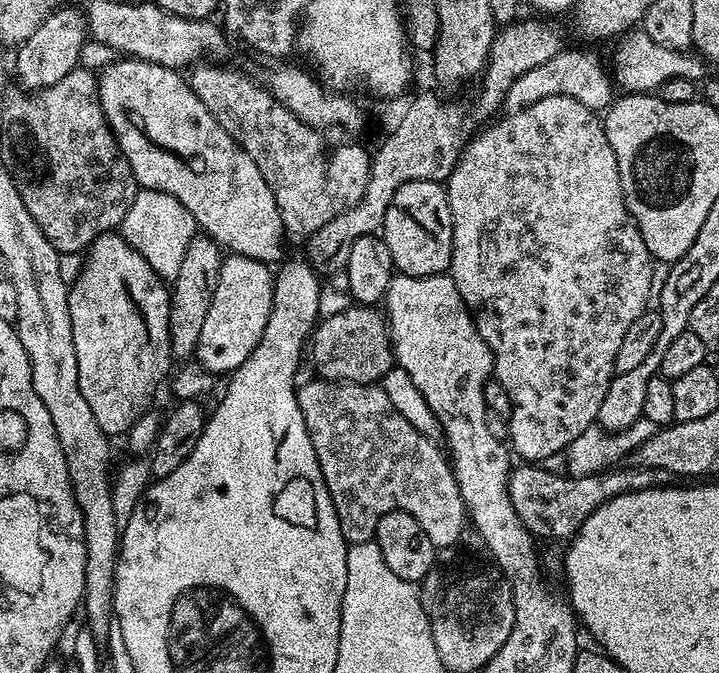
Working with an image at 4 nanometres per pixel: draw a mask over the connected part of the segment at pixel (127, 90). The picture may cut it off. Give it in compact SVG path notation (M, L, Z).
M116 58L99 73L98 95L104 111L104 118L112 127L112 133L116 135L116 144L120 147L122 155L128 159L130 170L140 188L158 190L162 194L170 194L170 198L178 198L178 202L182 202L182 206L186 206L186 210L190 210L190 214L196 220L197 229L207 239L216 241L221 249L237 256L260 260L266 265L271 265L272 260L279 261L281 259L279 256L284 252L284 240L286 241L284 223L282 222L282 214L278 214L278 204L274 202L274 196L270 194L270 188L266 186L266 178L262 178L262 170L258 170L258 166L254 166L254 158L250 158L250 154L244 152L244 149L236 143L235 138L226 134L226 130L222 130L222 126L214 118L214 114L210 114L210 110L206 110L206 106L202 106L202 102L194 94L187 79L177 69L158 66L135 58Z

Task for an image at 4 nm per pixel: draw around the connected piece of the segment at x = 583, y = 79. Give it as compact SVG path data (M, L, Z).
M561 50L550 62L542 62L542 66L534 66L534 70L526 70L522 78L518 78L504 95L503 107L508 112L517 112L552 95L568 95L593 110L607 109L614 99L614 80L609 69L592 52L568 52Z

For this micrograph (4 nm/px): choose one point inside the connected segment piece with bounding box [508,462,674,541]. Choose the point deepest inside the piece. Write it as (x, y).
(550, 503)

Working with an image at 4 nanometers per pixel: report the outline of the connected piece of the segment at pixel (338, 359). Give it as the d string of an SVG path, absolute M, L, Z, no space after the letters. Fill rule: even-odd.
M350 306L338 314L323 317L310 337L310 356L311 352L315 375L338 384L375 384L394 366L392 337L388 335L385 313L372 306Z

